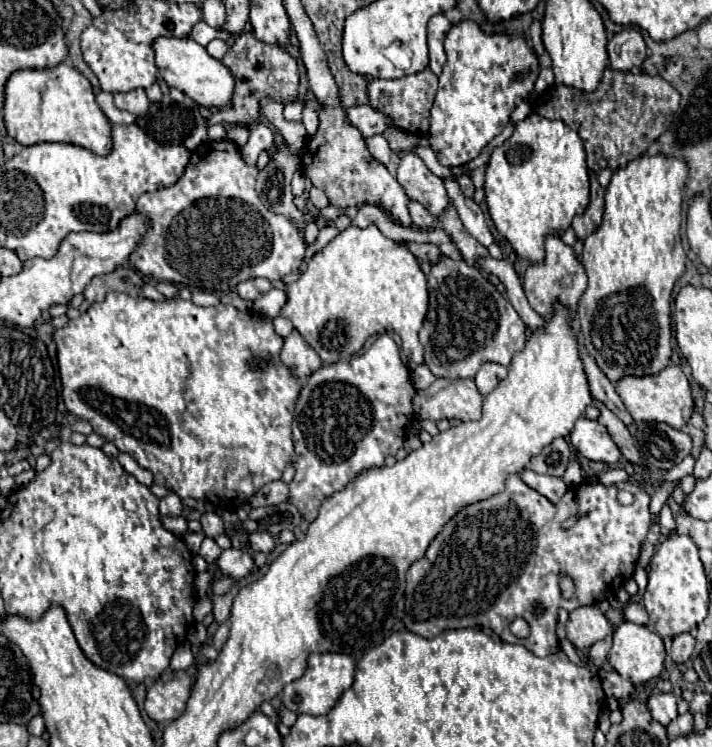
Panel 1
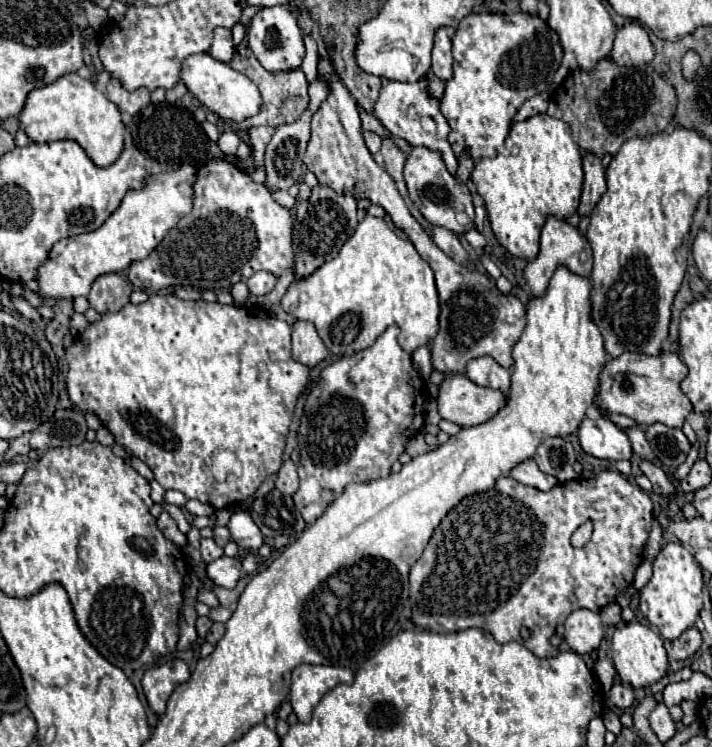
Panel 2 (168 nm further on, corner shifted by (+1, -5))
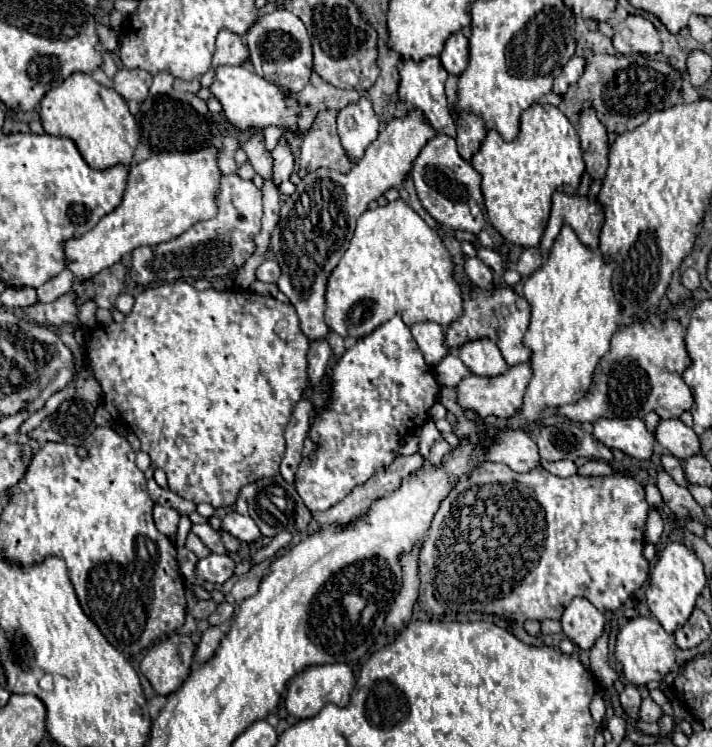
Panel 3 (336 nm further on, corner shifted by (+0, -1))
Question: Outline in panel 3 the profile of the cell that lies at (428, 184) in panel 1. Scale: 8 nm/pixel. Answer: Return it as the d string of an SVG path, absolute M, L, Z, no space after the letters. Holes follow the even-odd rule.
M437 134L433 140L429 140L413 162L411 178L415 182L415 190L423 208L439 224L451 230L467 230L473 234L479 234L483 230L485 218L483 218L481 176L473 170L469 162L465 162L459 156L453 138L445 134Z

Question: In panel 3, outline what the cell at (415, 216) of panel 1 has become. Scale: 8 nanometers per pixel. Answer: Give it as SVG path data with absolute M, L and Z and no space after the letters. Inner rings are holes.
M463 254L463 268L465 268L465 274L469 276L469 280L477 286L491 286L493 282L493 276L491 276L491 268L485 266L477 256L475 258L469 258Z

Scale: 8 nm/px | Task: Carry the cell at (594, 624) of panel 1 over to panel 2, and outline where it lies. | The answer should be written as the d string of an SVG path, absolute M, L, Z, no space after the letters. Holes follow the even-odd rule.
M580 608L574 610L566 620L564 640L576 654L588 654L600 646L604 636L604 626L600 622L600 614Z

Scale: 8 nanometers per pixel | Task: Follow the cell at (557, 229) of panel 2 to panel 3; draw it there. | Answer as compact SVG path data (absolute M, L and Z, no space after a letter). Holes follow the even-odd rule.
M561 192L553 194L553 208L547 228L541 238L541 252L549 254L561 226L571 226L587 248L595 250L599 246L599 232L603 224L603 210L597 202L589 202L581 196L567 196Z

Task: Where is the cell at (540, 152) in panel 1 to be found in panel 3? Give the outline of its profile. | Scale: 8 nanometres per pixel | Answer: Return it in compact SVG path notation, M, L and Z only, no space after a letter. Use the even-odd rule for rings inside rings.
M533 104L521 114L521 126L515 140L505 142L495 130L487 132L479 152L471 158L481 174L483 198L489 222L511 244L539 246L545 222L549 220L553 192L573 196L585 172L579 136L565 114L551 104Z

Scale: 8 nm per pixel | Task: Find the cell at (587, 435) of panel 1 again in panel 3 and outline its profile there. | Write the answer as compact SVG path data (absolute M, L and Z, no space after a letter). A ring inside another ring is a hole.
M599 418L593 424L593 436L607 448L617 448L637 460L647 460L653 454L655 438L639 418Z

